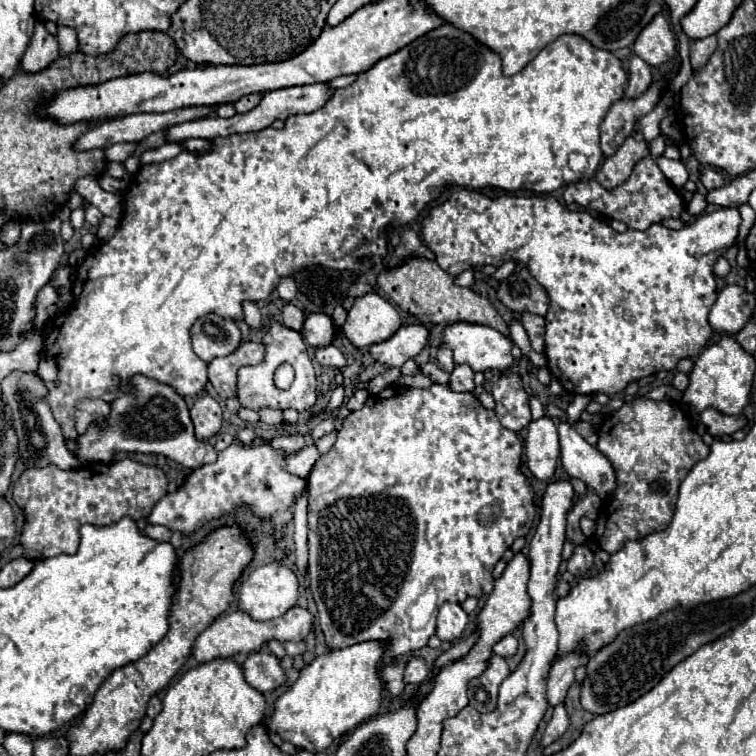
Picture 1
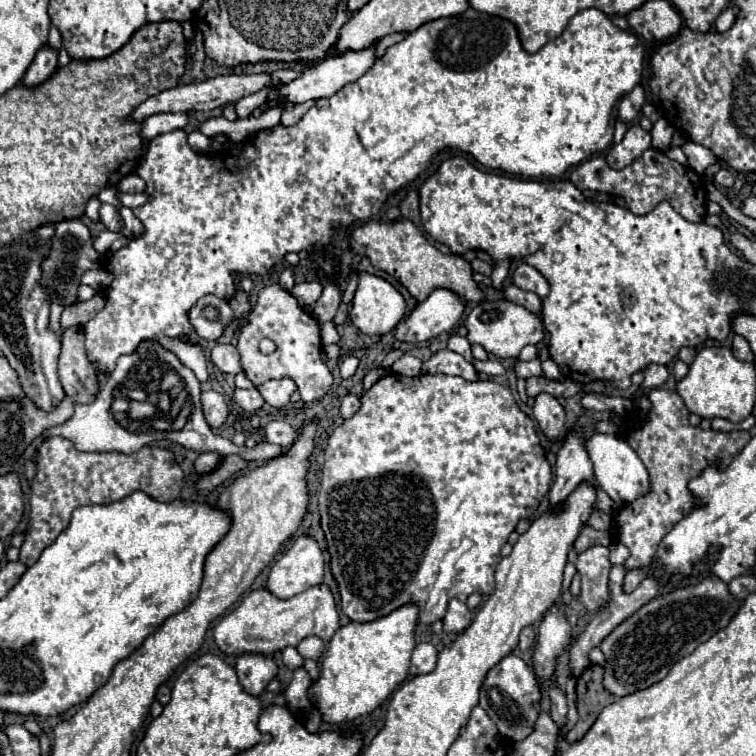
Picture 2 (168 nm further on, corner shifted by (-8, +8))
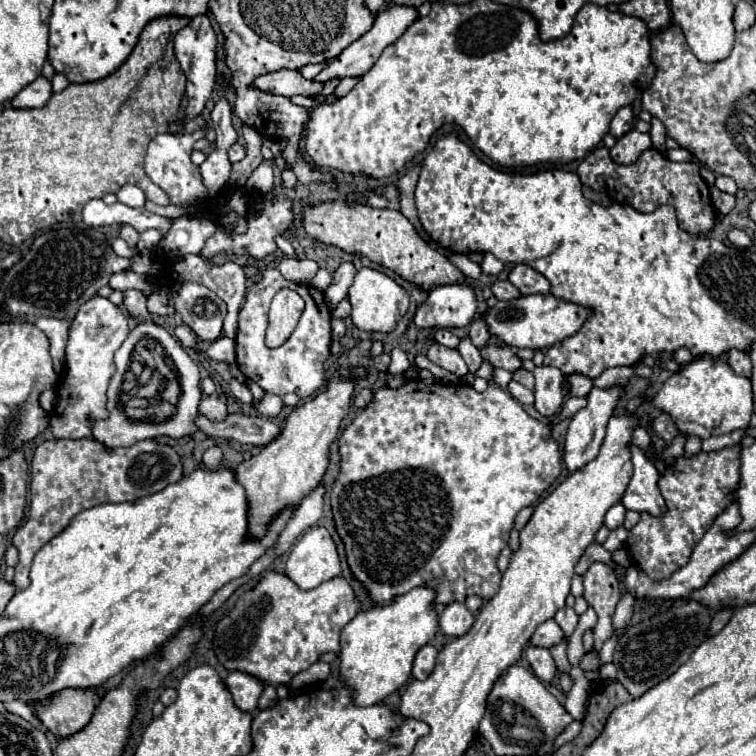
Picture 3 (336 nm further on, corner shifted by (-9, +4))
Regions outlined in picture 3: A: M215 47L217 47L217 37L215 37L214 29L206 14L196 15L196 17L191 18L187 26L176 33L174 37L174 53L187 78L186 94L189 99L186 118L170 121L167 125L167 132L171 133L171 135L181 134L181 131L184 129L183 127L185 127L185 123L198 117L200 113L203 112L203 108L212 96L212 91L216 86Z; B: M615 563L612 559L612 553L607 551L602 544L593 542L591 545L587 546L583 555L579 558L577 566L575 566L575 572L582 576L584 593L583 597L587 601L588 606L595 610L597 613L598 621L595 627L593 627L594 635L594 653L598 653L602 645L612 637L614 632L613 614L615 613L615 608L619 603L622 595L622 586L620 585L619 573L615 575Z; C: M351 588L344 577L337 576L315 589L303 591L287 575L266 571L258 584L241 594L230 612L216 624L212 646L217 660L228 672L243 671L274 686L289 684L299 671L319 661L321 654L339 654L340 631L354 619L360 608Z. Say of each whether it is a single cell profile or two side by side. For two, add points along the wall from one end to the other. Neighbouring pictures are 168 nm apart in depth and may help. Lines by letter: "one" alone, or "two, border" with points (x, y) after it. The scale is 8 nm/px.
A: one
B: two, border (614, 567), (604, 562), (595, 561), (581, 575)
C: one

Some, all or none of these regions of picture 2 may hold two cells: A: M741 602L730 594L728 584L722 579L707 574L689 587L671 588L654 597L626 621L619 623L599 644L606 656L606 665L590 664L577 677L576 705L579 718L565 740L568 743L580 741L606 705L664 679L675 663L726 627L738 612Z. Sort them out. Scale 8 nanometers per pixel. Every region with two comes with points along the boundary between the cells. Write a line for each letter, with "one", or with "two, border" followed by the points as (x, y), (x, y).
A: two, border (603, 667), (602, 684), (617, 697)

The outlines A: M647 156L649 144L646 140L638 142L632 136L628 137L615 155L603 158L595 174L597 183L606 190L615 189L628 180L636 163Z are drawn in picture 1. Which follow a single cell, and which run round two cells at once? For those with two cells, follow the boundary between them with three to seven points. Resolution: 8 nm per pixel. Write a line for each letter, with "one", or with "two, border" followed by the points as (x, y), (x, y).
A: one

